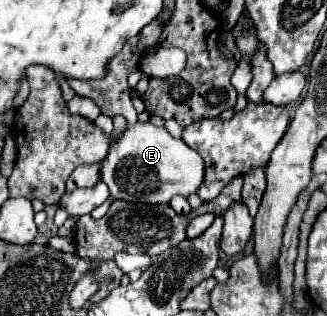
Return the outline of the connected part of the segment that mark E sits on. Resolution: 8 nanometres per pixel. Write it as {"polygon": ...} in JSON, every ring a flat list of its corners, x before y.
{"polygon":[[151,122,127,124,125,132,111,144,101,164,101,180,109,186,111,198,145,204,169,204,171,196,189,196,203,182,203,160,187,148,183,140,173,138,163,126]]}

